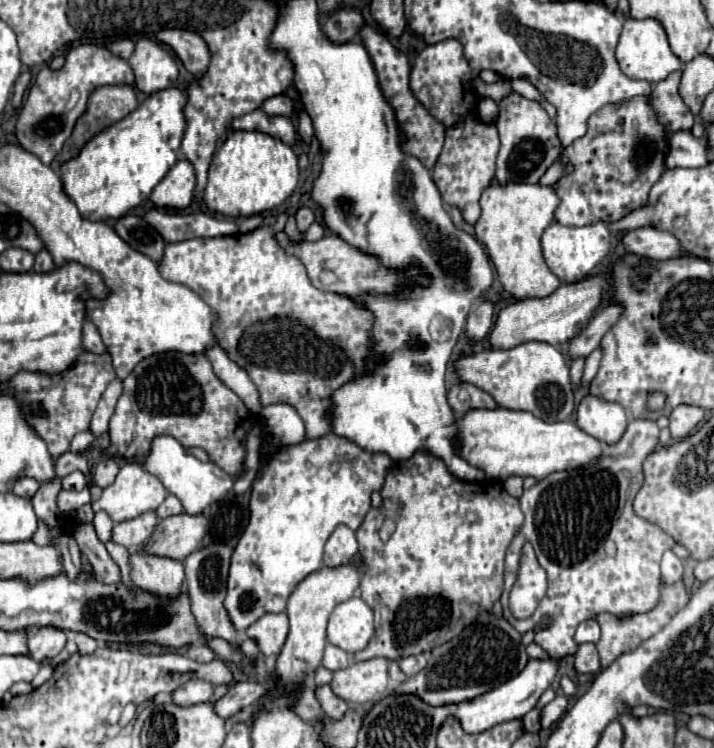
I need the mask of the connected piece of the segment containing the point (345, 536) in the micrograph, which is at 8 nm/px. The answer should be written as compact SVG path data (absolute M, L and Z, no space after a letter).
M338 525L326 543L324 565L340 567L344 563L354 563L356 555L358 555L358 541L354 537L354 531L348 529L346 525Z

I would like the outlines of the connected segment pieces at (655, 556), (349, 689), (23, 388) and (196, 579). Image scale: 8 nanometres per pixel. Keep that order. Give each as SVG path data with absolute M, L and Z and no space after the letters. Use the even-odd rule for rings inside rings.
M632 419L624 437L616 445L606 447L600 459L592 461L588 467L556 471L520 497L526 521L506 551L506 585L500 601L504 607L504 619L512 623L518 633L536 629L536 643L554 659L564 659L576 653L578 643L574 641L574 631L580 621L588 617L594 619L604 611L612 615L646 613L660 597L660 559L666 549L676 545L676 541L654 523L642 521L642 529L636 529L638 521L628 527L622 519L632 485L628 471L642 471L644 459L656 449L656 445L656 423ZM524 539L534 545L538 561L548 573L548 591L534 615L528 619L516 619L510 613L508 595L518 577ZM544 617L548 617L550 623L548 627L538 629Z
M368 659L334 671L332 691L348 703L374 703L388 691L388 661Z
M84 351L76 359L74 367L64 371L64 375L50 377L50 375L20 371L10 379L10 383L12 383L12 395L20 399L20 409L28 425L36 431L36 435L40 435L40 439L48 443L50 457L58 459L64 451L70 449L72 437L88 429L90 417L98 405L98 399L102 397L104 389L114 377L116 375L114 375L112 359L108 353L94 355Z
M208 545L204 549L194 551L186 557L186 589L192 601L192 613L200 625L200 631L208 637L220 637L238 647L236 639L236 627L232 627L232 621L228 619L228 611L224 607L224 595L226 595L226 579L228 579L228 567L230 567L230 555L232 549L228 545Z

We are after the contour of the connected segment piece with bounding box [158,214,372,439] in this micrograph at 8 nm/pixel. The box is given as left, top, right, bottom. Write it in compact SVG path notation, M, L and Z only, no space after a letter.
M286 214L279 215L275 224L262 225L246 235L238 233L228 237L168 243L164 257L158 263L158 271L166 281L190 287L212 307L218 315L214 331L220 339L220 347L232 361L248 371L260 391L262 405L278 401L290 403L306 423L306 437L316 439L330 431L328 405L332 391L364 373L370 353L368 333L372 329L372 313L358 307L350 297L312 287L300 259L288 255L280 243L276 243L276 234L284 229L287 219Z

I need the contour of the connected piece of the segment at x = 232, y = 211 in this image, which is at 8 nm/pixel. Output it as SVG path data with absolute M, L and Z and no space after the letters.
M234 131L212 157L204 203L210 211L236 219L258 215L286 201L296 189L298 177L298 157L290 145L260 131Z

